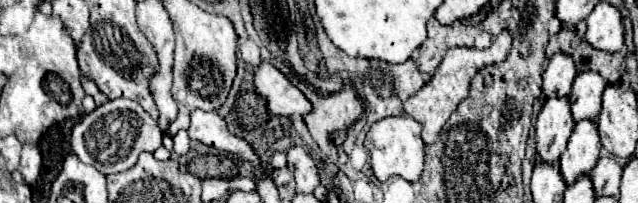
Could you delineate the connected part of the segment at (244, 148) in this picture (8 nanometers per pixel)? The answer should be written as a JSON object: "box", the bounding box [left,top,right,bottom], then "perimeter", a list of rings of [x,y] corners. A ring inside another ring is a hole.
{"box":[188,110,260,166],"perimeter":[[[194,110],[190,114],[190,128],[188,134],[192,140],[198,140],[206,146],[212,146],[216,150],[224,150],[224,152],[232,152],[242,160],[252,162],[254,166],[260,166],[260,160],[256,156],[256,152],[252,150],[252,146],[242,140],[236,138],[228,132],[226,122],[222,116],[218,116],[218,112],[204,112],[204,110]]]}

